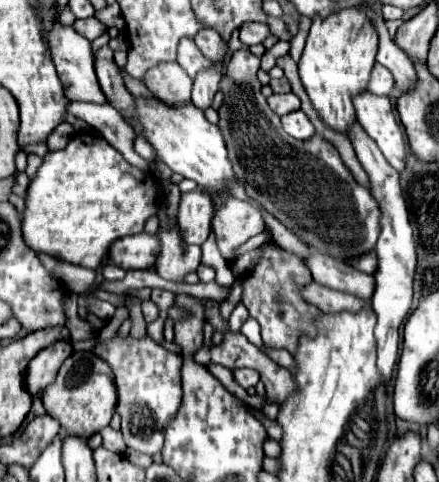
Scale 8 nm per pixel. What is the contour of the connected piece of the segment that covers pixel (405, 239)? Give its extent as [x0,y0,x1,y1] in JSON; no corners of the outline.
[347,121,417,383]

